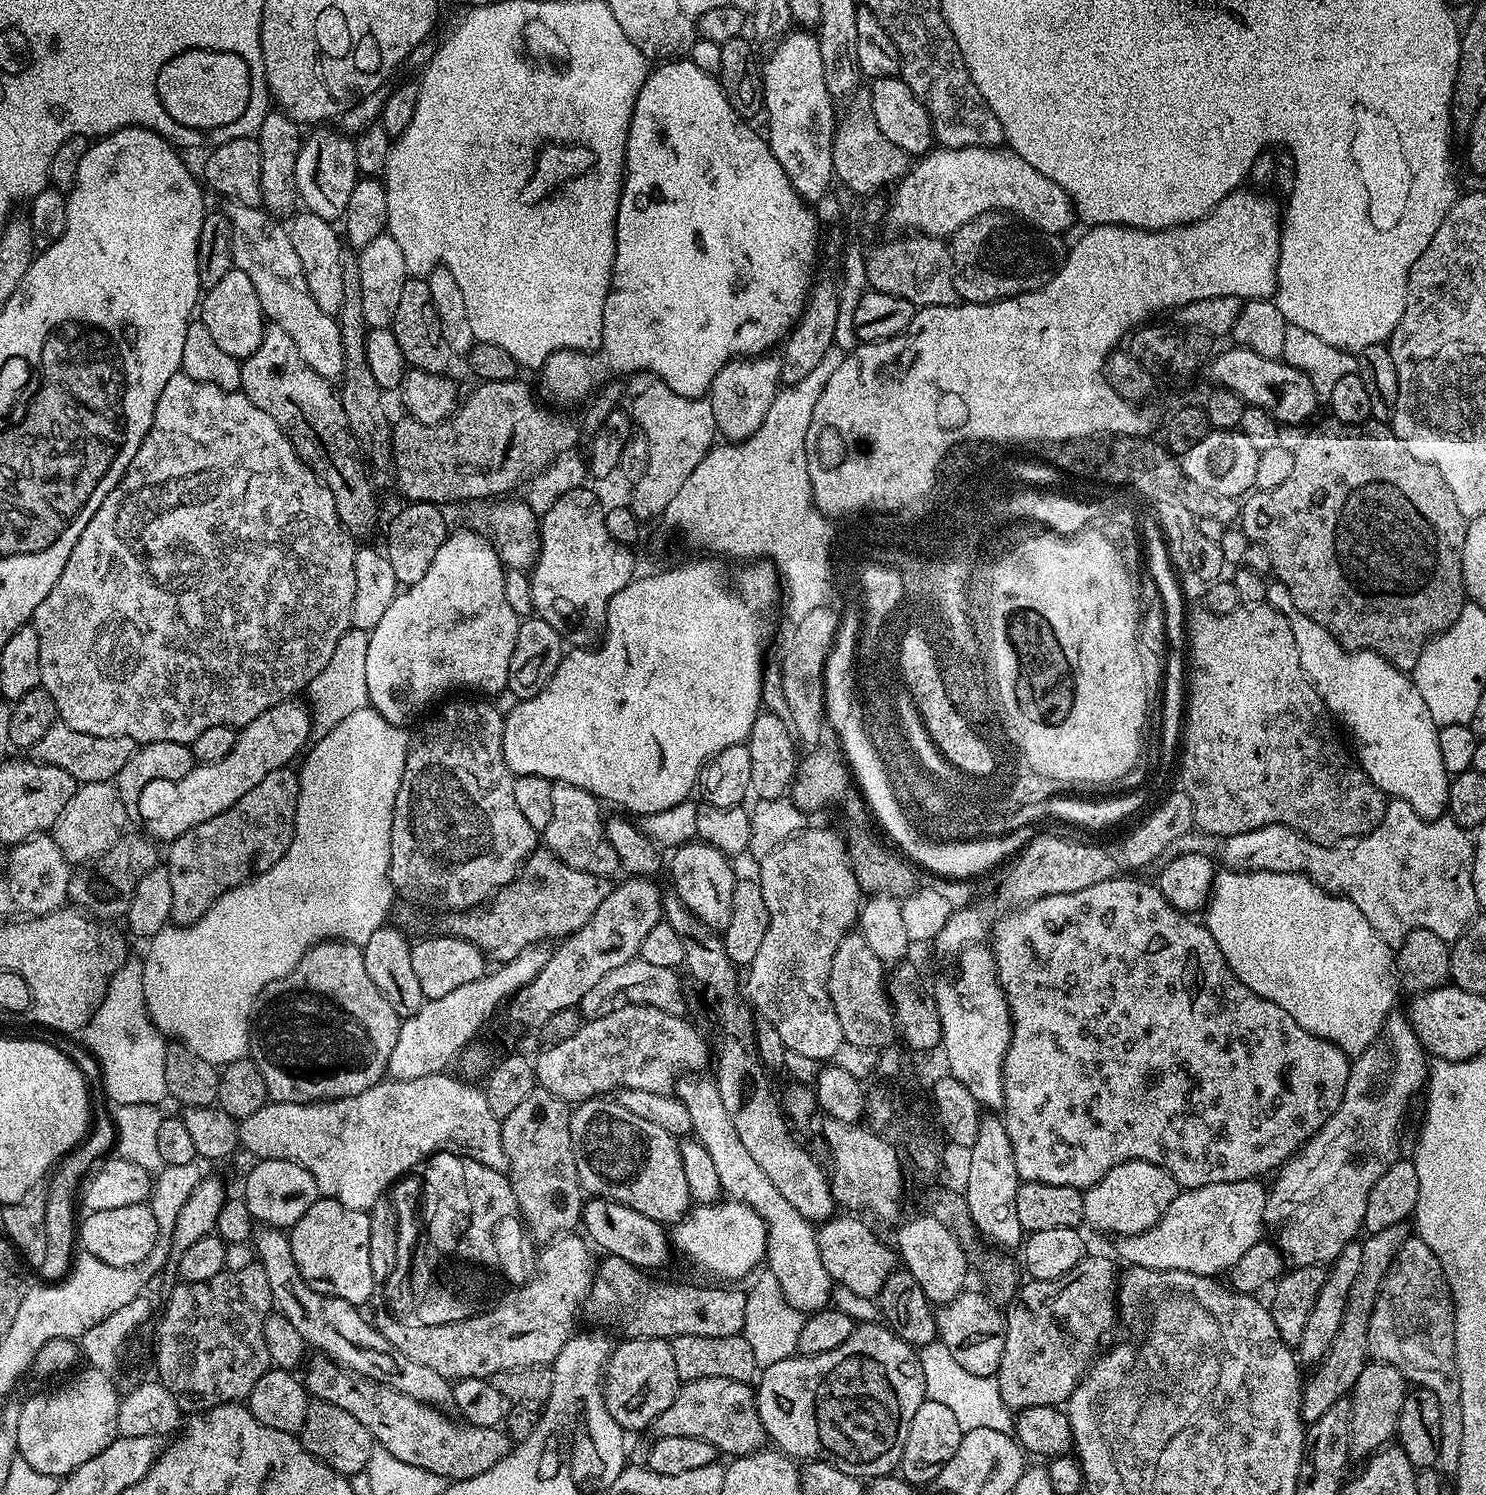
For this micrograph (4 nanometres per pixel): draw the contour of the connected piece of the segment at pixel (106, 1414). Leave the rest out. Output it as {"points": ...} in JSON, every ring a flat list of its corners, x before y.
{"points":[[91,1366,83,1368,85,1369,79,1369,71,1375,68,1378,70,1380,65,1379,62,1382,65,1383,54,1392,42,1392,30,1397,26,1402,23,1401,19,1410,16,1427,16,1446,19,1457,29,1462,34,1470,50,1474,56,1479,67,1476,82,1463,94,1458,95,1454,100,1454,118,1435,117,1418,121,1395,111,1380,113,1377,98,1368]]}

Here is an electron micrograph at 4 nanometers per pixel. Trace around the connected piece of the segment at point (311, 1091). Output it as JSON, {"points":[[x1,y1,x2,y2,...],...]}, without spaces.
{"points":[[324,940,282,978,267,984,252,1005,250,1058,266,1082,269,1101,314,1104,370,1090,385,1079,402,1018,366,974,359,944]]}

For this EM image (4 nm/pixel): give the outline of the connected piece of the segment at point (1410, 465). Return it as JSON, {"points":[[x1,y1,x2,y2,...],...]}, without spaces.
{"points":[[1331,423,1324,424,1313,432,1303,433,1300,444,1292,452,1292,469,1286,477,1286,482,1282,482,1282,486,1269,492,1253,491,1243,501,1238,527,1241,532,1248,535,1251,543,1261,544,1266,546,1266,550,1270,550,1272,572,1284,583,1284,588,1292,599,1291,607,1295,611,1306,614,1306,618,1310,618,1330,635,1335,636,1343,648,1376,652,1401,672,1411,673,1424,647,1435,636,1454,626,1454,622,1458,622,1458,614,1462,614,1464,609,1466,593,1462,574,1462,554,1466,546,1469,517,1464,516,1462,510,1458,510,1458,502,1454,502,1454,494,1450,494,1450,486,1446,486,1446,478,1442,478,1442,474,1434,466,1426,462,1418,462,1418,458,1414,458,1414,454,1406,450,1402,438,1395,436,1387,423]]}

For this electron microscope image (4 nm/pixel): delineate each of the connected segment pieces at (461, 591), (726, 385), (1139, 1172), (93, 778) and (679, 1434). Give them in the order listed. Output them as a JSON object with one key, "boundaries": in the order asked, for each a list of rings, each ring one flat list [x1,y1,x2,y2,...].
{"boundaries":[[[465,530,465,532,453,531,442,542,438,554,434,554,434,562,430,562,430,567,426,570,426,575,418,582,407,585,403,590,397,591,394,602,390,602,390,607,386,610,386,615,380,619,378,626,374,626,368,633,368,645,366,646,366,690,368,691,368,703,382,718,386,718,391,724,408,726,408,723,431,702,435,696,440,696,443,692,448,692,451,688,473,688,473,693,488,694,493,692,499,694,508,686,508,675,510,674,510,654,514,654,514,642,518,638,518,626,521,617,510,610,510,602,506,602,506,588,504,586,504,573,506,569,496,553,496,547,488,541,487,536]],[[779,355,745,356,729,362,712,379,712,386,706,393,706,399,711,402,714,410,717,433,728,442,750,438,750,434,762,426,766,410,770,410,770,402,774,402,781,384]],[[1127,1160,1111,1168,1094,1186,1083,1189,1084,1224,1087,1227,1097,1228,1100,1232,1113,1232,1113,1237,1116,1238,1145,1232,1147,1228,1154,1226,1162,1218,1170,1202,1174,1202,1177,1191,1176,1179,1166,1170,1145,1160]],[[57,722,38,738,38,742,30,749,31,759,37,764,58,766,58,770,66,770,70,778,80,784,115,781,118,770,130,762,130,758,137,750,135,740,119,736,118,738,98,738,94,734,82,734,82,730,70,730,63,722]],[[702,1378,701,1380,689,1380,681,1383,680,1389,675,1393,676,1397,674,1398,674,1402,667,1404,667,1406,662,1410,662,1414,658,1414,658,1418,650,1426,651,1431,653,1431,656,1436,673,1436,674,1438,686,1438,689,1436,690,1438,705,1440,706,1443,715,1446,717,1453,724,1455,725,1452,725,1454,728,1455,728,1458,748,1456,752,1452,759,1452,765,1447,766,1437,764,1434,764,1427,762,1426,760,1415,756,1409,756,1393,751,1383,743,1384,742,1382,734,1382,734,1378]]]}

